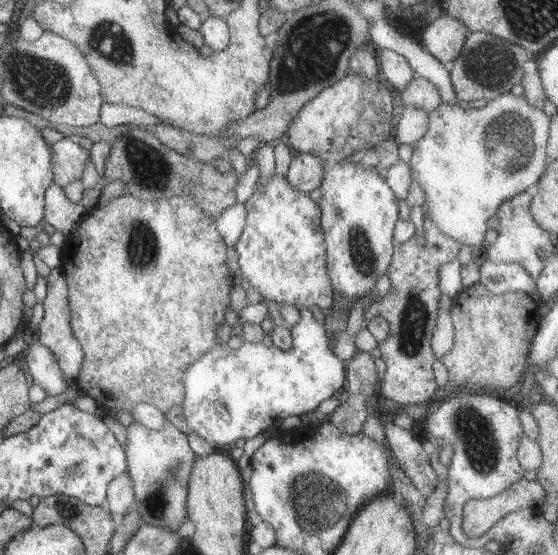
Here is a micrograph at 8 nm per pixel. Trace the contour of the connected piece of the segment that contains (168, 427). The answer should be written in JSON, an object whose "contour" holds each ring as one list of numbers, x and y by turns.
{"contour":[[136,421,127,429,128,442,124,448,128,472,134,483,137,512,146,523,176,533,189,520,186,508,187,484,197,458,188,445,187,434,170,421,160,430,146,428]]}

